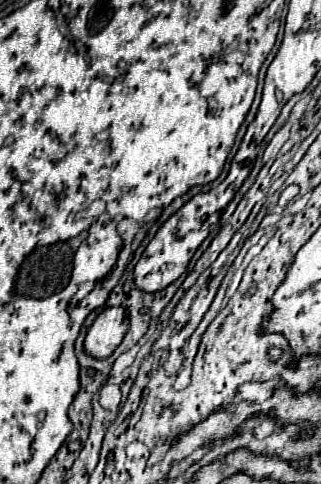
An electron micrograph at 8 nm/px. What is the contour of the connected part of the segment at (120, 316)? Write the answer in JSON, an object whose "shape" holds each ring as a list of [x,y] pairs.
{"shape":[[[123,307],[101,311],[85,337],[85,351],[97,359],[109,357],[123,341],[129,329],[129,315]]]}

